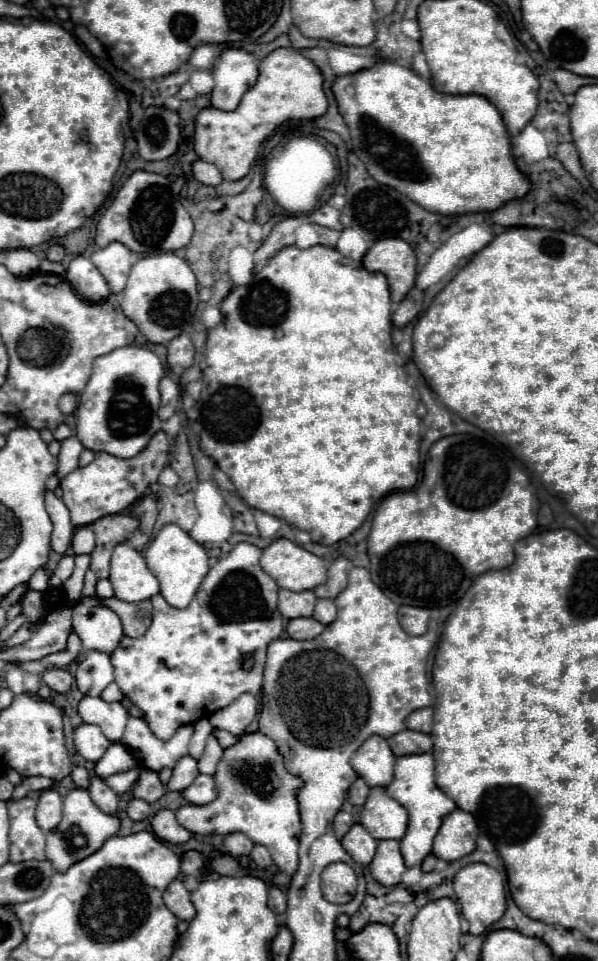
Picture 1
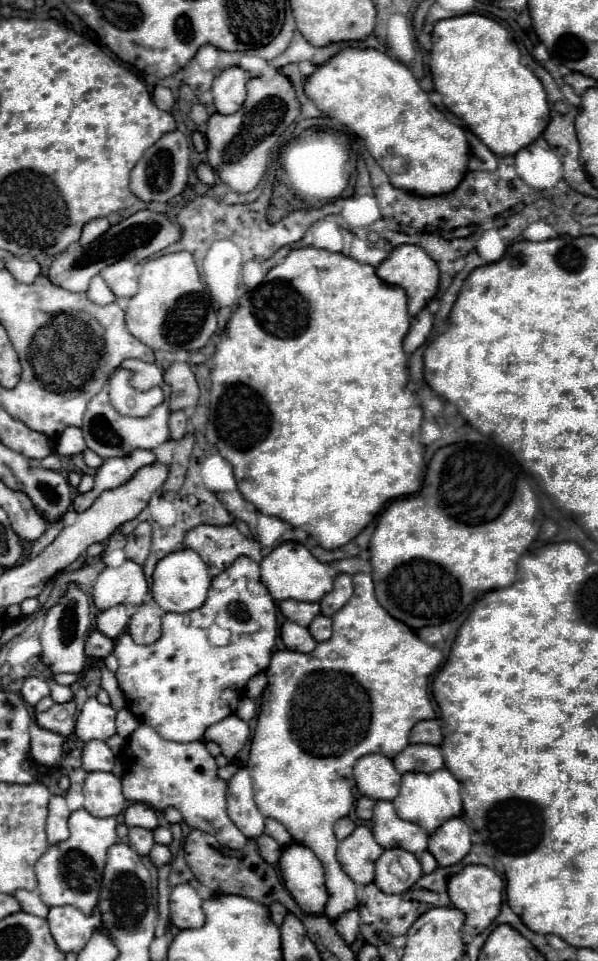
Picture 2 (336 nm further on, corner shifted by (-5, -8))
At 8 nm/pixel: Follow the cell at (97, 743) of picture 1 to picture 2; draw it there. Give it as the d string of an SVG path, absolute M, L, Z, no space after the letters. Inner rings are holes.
M89 741L83 747L83 769L85 771L111 771L115 757L105 741Z

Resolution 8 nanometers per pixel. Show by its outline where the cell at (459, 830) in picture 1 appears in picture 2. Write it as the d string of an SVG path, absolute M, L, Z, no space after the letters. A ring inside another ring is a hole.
M461 817L447 819L435 835L429 835L429 853L437 859L441 867L459 863L471 849L471 829Z

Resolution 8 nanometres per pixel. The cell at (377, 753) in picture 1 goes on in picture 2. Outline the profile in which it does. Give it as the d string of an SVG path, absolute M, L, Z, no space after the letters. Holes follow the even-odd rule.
M365 755L355 763L355 781L361 795L371 799L395 799L401 787L401 773L385 755Z

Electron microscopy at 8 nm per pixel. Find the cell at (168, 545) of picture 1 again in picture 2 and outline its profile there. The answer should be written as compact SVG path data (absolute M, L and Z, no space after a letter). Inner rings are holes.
M181 549L173 551L167 557L163 557L157 563L157 569L153 573L153 587L151 595L157 601L157 605L163 611L173 611L173 613L187 613L193 609L199 609L207 597L211 577L209 577L209 567L203 563L203 559L191 551L191 549Z

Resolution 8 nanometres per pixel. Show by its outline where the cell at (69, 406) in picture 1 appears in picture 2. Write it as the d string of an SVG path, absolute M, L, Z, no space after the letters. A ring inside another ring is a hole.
M67 427L57 441L57 453L63 457L73 457L77 453L83 453L85 449L87 449L87 445L83 441L81 429L77 429L77 427Z

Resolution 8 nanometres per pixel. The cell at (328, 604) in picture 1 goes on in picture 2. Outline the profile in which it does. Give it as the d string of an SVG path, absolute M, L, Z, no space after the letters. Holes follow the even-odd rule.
M317 615L311 621L309 631L311 631L311 635L313 635L315 641L327 641L331 637L331 619L325 617L325 615Z

